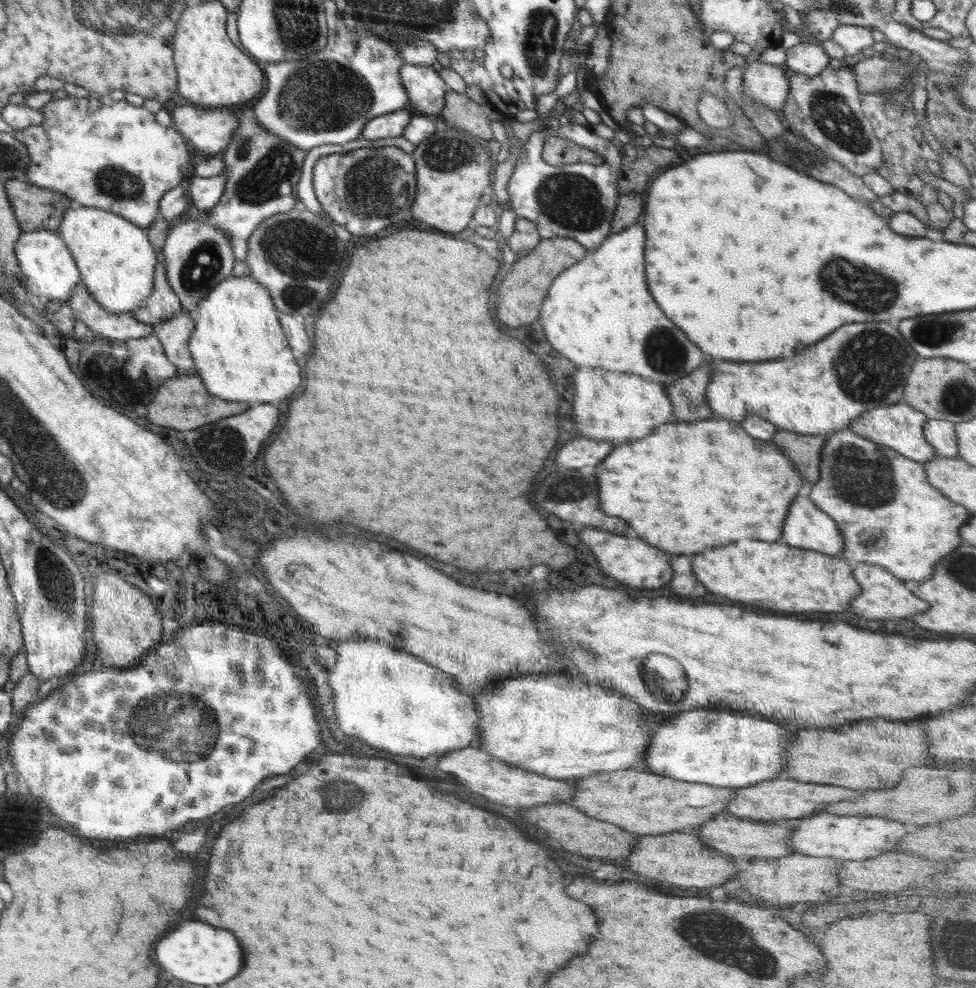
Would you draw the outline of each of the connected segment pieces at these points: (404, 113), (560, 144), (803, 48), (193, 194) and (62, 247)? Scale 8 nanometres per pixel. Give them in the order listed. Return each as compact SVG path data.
M408 108L376 116L365 124L360 138L368 140L396 138L404 133L404 128L408 126L411 118L412 112Z
M550 134L546 135L546 140L544 141L542 158L548 161L548 164L556 166L580 162L604 163L604 157L600 153L582 147L564 137L554 137Z
M800 42L788 48L786 56L785 68L805 76L817 76L830 66L831 61L821 45L810 42Z
M226 168L224 172L210 178L194 177L190 179L191 184L188 186L188 198L198 211L206 213L218 204L224 194L226 180L228 180Z
M40 229L23 233L16 242L15 254L25 280L30 280L44 296L56 298L56 300L66 300L74 294L75 287L80 283L80 271L59 232Z

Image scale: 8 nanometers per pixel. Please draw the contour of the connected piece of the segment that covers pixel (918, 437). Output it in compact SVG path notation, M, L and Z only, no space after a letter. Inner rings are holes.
M898 402L882 408L874 408L860 414L848 426L848 428L878 444L894 449L896 452L915 461L928 461L937 456L934 447L924 439L924 424L929 418L906 402Z

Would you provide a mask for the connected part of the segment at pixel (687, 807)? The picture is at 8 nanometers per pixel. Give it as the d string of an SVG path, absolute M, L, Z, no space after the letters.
M636 768L600 771L566 781L574 784L570 805L584 812L588 818L616 824L636 835L659 835L676 830L698 831L702 823L720 812L725 812L726 803L736 793L734 789L685 783Z

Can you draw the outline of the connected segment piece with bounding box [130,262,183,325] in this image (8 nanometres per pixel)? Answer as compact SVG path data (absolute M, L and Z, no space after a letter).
M158 262L156 270L154 270L152 294L144 301L142 307L130 313L138 320L152 325L154 322L164 322L178 316L182 310L180 298L176 296L176 292L172 291L172 287L166 279L163 264Z

